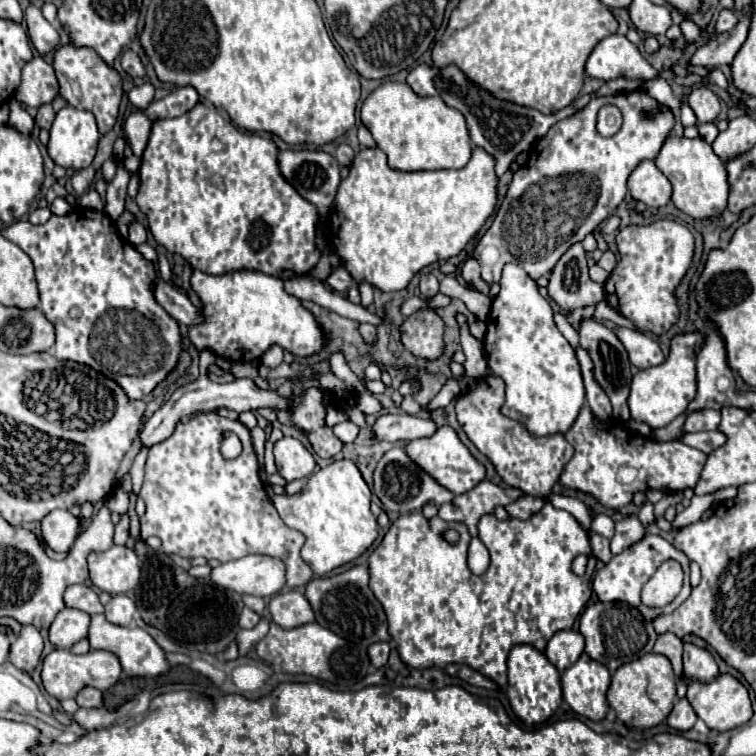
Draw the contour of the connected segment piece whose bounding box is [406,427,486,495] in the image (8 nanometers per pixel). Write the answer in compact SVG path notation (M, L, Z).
M440 427L432 437L424 437L424 439L414 439L406 445L406 453L408 457L420 467L424 469L434 481L438 481L442 487L446 487L448 491L452 491L454 495L466 493L472 487L476 487L484 475L486 469L484 465L480 465L470 451L464 447L464 443L458 439L458 435L454 433L454 429L450 427Z

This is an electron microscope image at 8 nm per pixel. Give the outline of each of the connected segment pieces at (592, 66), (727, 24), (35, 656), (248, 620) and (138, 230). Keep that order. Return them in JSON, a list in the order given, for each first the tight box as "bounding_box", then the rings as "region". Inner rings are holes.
[{"bounding_box":[586,35,658,79],"region":[[[624,35],[604,37],[586,61],[586,75],[594,79],[656,79],[658,71],[640,55],[638,47]]]},{"bounding_box":[716,9,738,33],"region":[[[724,9],[724,11],[718,15],[718,21],[716,21],[716,31],[718,31],[718,33],[730,31],[730,29],[734,29],[734,27],[736,27],[736,23],[738,23],[736,13],[734,13],[734,11]]]},{"bounding_box":[8,625,44,673],"region":[[[24,625],[22,631],[16,635],[14,643],[10,645],[10,657],[8,659],[18,669],[30,673],[40,661],[42,647],[44,647],[44,643],[42,643],[38,629],[32,625]]]},{"bounding_box":[238,607,260,629],"region":[[[244,607],[242,613],[240,613],[240,621],[238,621],[238,625],[240,625],[240,629],[254,629],[258,621],[260,621],[260,615],[254,613],[252,609]]]},{"bounding_box":[128,221,146,245],"region":[[[134,221],[134,223],[130,225],[128,241],[130,241],[130,243],[134,243],[134,245],[142,245],[142,243],[146,243],[146,229],[144,229],[144,225],[142,225],[142,223]]]}]

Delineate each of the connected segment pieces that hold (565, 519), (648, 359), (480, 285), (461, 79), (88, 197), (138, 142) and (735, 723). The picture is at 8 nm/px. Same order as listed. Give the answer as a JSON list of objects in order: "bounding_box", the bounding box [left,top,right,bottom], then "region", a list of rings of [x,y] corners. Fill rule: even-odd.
[{"bounding_box":[370,503,596,687],"region":[[[546,503],[544,509],[528,521],[498,521],[494,515],[486,515],[486,519],[480,519],[478,523],[478,537],[490,551],[490,567],[484,575],[474,575],[466,563],[470,533],[462,527],[462,523],[452,525],[440,517],[426,519],[422,513],[402,515],[390,525],[382,543],[370,553],[370,589],[384,607],[390,637],[396,641],[404,663],[416,669],[462,663],[492,679],[500,687],[506,687],[506,657],[514,645],[526,643],[544,651],[550,635],[562,629],[572,629],[592,595],[590,581],[596,559],[588,559],[588,567],[582,577],[574,575],[572,561],[580,553],[590,553],[588,531],[582,529],[568,511],[556,509],[550,503]],[[454,527],[460,541],[452,545],[444,539],[444,533]]]},{"bounding_box":[614,327,664,369],"region":[[[616,327],[614,333],[622,341],[622,345],[626,347],[630,363],[634,367],[646,369],[652,365],[660,365],[664,361],[664,353],[660,351],[658,343],[654,339],[650,339],[648,335],[628,329],[628,327]]]},{"bounding_box":[460,257,490,295],"region":[[[468,257],[468,259],[464,261],[464,265],[462,265],[460,271],[462,271],[462,277],[464,277],[464,281],[466,281],[468,285],[474,285],[474,287],[484,295],[490,293],[489,284],[484,283],[482,277],[480,277],[480,263],[478,263],[474,257]]]},{"bounding_box":[406,65,590,177],"region":[[[418,65],[414,71],[410,71],[406,83],[410,85],[410,89],[416,95],[420,95],[420,97],[440,97],[446,105],[458,109],[466,117],[472,143],[494,157],[498,177],[502,177],[508,171],[508,165],[514,161],[514,157],[518,157],[518,153],[528,151],[538,139],[542,139],[548,133],[548,129],[554,123],[574,115],[576,109],[582,109],[590,101],[590,95],[582,95],[574,105],[570,105],[570,107],[566,107],[566,109],[562,109],[554,115],[544,115],[536,109],[520,107],[520,105],[514,105],[514,103],[500,101],[500,99],[492,97],[484,89],[466,81],[462,71],[456,69],[454,65],[444,67],[444,69],[434,69],[430,65]]]},{"bounding_box":[80,189,104,211],"region":[[[94,189],[86,191],[86,193],[80,197],[80,205],[82,205],[82,207],[88,207],[88,209],[94,209],[94,211],[102,211],[102,209],[104,209],[104,203],[102,203],[100,195],[98,195]]]},{"bounding_box":[124,111,152,157],"region":[[[140,111],[132,113],[132,115],[126,119],[126,123],[124,123],[124,135],[126,135],[126,139],[130,141],[132,153],[134,153],[136,157],[142,155],[142,151],[144,151],[144,147],[146,147],[146,143],[148,143],[150,127],[152,127],[152,121],[150,121],[144,113],[140,113]]]},{"bounding_box":[688,675,752,731],"region":[[[718,675],[714,683],[688,683],[688,701],[696,715],[708,725],[712,731],[730,731],[746,725],[752,719],[752,703],[746,687],[736,681],[732,675]]]}]

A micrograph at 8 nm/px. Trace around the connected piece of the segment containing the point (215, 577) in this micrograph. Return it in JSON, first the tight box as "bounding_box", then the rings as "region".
{"bounding_box":[210,555,284,597],"region":[[[246,555],[214,567],[210,579],[240,595],[248,593],[270,597],[284,587],[284,567],[278,559],[270,559],[266,555]]]}

